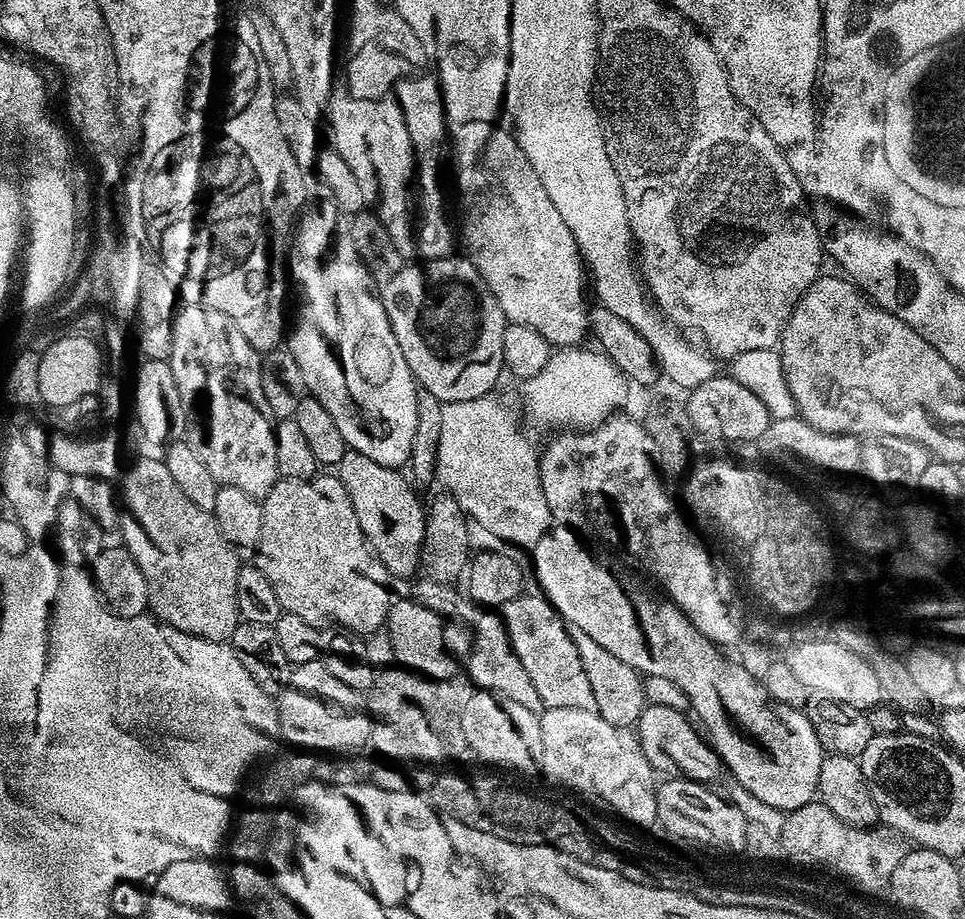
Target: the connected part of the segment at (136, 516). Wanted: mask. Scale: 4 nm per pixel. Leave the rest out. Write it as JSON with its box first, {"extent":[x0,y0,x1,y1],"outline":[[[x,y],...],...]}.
{"extent":[118,456,242,642],"outline":[[[144,456],[141,460],[134,461],[129,468],[127,465],[123,469],[120,482],[121,484],[118,484],[118,492],[122,497],[122,504],[126,509],[126,515],[120,521],[118,532],[119,535],[124,535],[124,540],[122,540],[123,547],[127,548],[128,553],[134,558],[134,562],[138,564],[138,570],[142,572],[142,578],[146,580],[148,612],[155,616],[157,620],[162,621],[163,624],[174,626],[174,630],[182,630],[191,636],[206,638],[207,640],[219,640],[221,642],[231,641],[234,630],[241,621],[240,611],[234,598],[234,586],[238,582],[238,570],[242,567],[242,564],[238,559],[238,554],[218,534],[216,520],[212,517],[212,513],[206,510],[198,510],[198,506],[194,506],[194,502],[190,502],[190,498],[186,498],[186,494],[182,494],[182,489],[174,483],[174,477],[171,476],[170,470],[166,470],[163,459],[156,457],[155,460],[152,456]]]}

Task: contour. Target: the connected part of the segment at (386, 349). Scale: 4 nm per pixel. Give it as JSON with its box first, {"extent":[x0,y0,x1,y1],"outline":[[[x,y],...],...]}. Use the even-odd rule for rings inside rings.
{"extent":[290,199,418,469],"outline":[[[331,199],[313,203],[311,206],[312,209],[309,207],[299,217],[294,228],[294,235],[290,240],[290,276],[294,284],[294,279],[296,279],[296,284],[300,287],[300,313],[296,316],[296,325],[293,328],[291,325],[290,328],[290,340],[292,336],[290,350],[294,354],[294,362],[298,362],[299,368],[302,369],[302,382],[307,395],[313,396],[318,402],[322,402],[322,406],[326,406],[326,411],[330,413],[330,418],[334,418],[338,430],[342,430],[342,438],[351,451],[366,454],[366,458],[374,458],[374,462],[378,462],[378,466],[403,469],[411,461],[414,434],[418,427],[418,385],[412,376],[410,366],[406,366],[406,358],[402,358],[402,350],[398,350],[398,338],[394,338],[394,330],[390,330],[390,318],[386,318],[386,310],[374,287],[374,281],[368,275],[364,263],[358,258],[358,250],[354,250],[352,233],[349,225],[342,219],[340,209],[332,203]]]}

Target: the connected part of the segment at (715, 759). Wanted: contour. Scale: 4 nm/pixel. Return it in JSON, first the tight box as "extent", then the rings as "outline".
{"extent":[638,704,725,782],"outline":[[[648,704],[638,721],[640,745],[653,769],[673,768],[676,771],[673,773],[677,777],[713,782],[712,780],[719,778],[720,772],[725,771],[724,762],[711,743],[702,735],[701,729],[691,719],[688,721],[688,718],[685,713],[670,710],[670,706]]]}

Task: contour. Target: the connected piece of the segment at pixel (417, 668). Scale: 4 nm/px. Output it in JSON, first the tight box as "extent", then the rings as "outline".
{"extent":[386,599,473,680],"outline":[[[393,599],[388,608],[386,633],[388,644],[392,647],[392,656],[397,665],[407,668],[429,680],[453,679],[456,671],[461,671],[462,662],[467,661],[472,652],[473,629],[468,628],[456,616],[448,612],[439,612],[420,600]]]}

